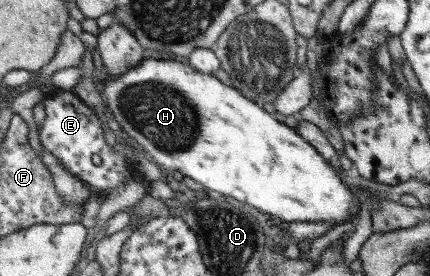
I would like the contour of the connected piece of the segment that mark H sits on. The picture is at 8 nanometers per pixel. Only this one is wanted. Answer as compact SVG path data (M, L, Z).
M147 56L140 65L130 67L120 77L108 75L102 79L102 84L102 92L108 99L108 110L120 128L167 171L180 172L202 187L220 191L224 196L261 210L266 217L289 224L345 224L358 217L353 189L346 185L337 167L333 167L314 144L233 85L224 85L214 74L198 71L189 63L158 61Z

